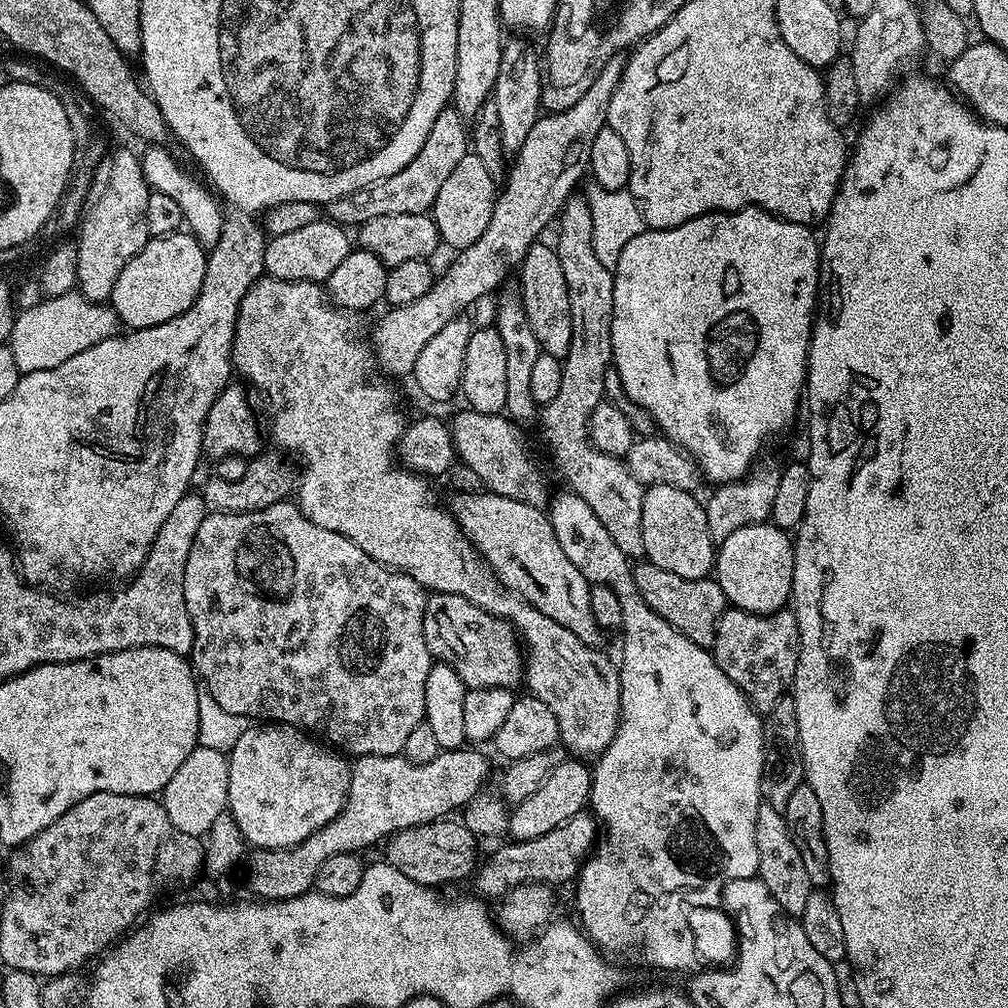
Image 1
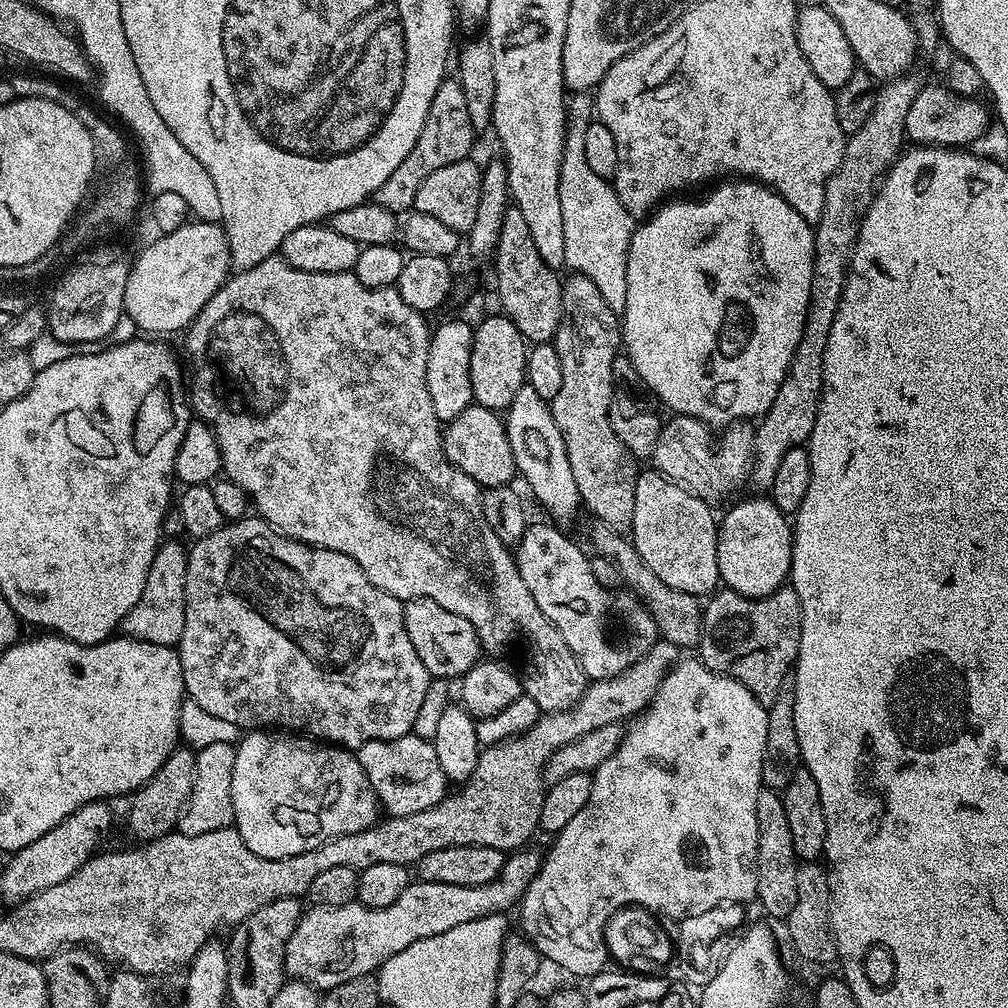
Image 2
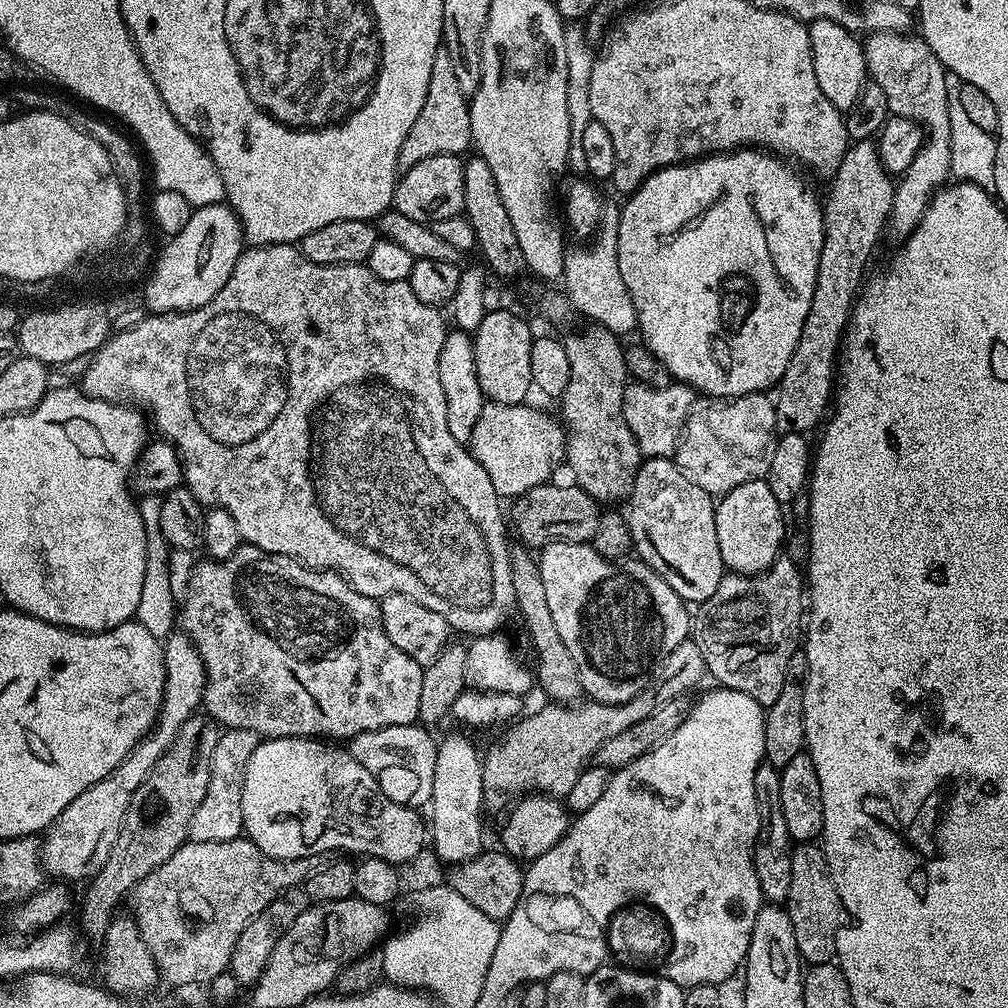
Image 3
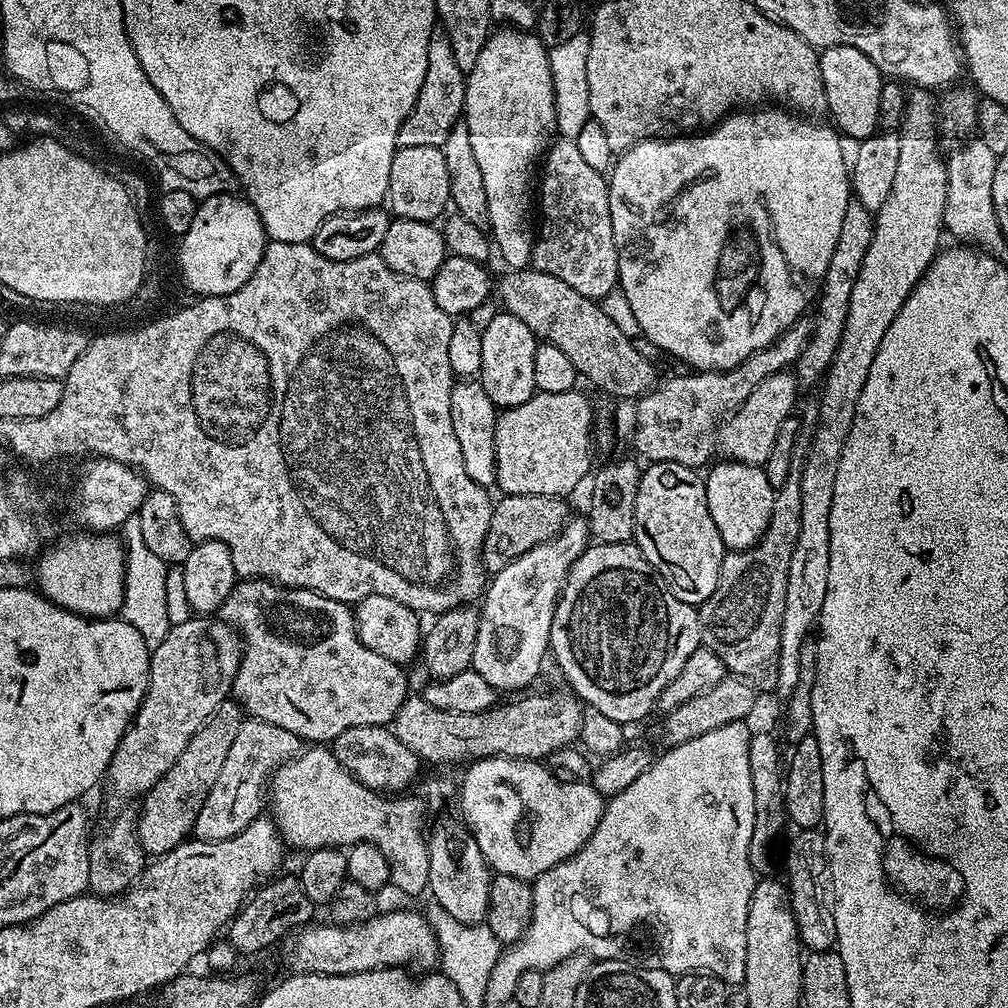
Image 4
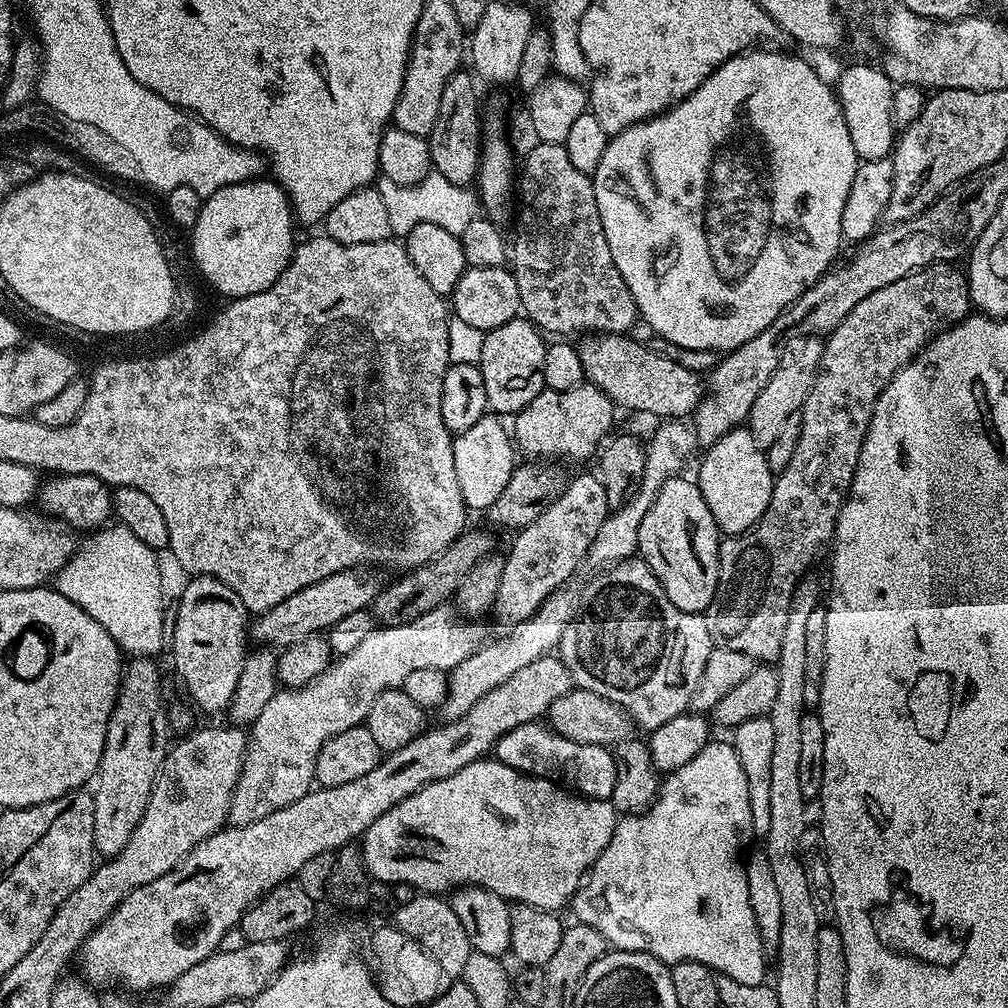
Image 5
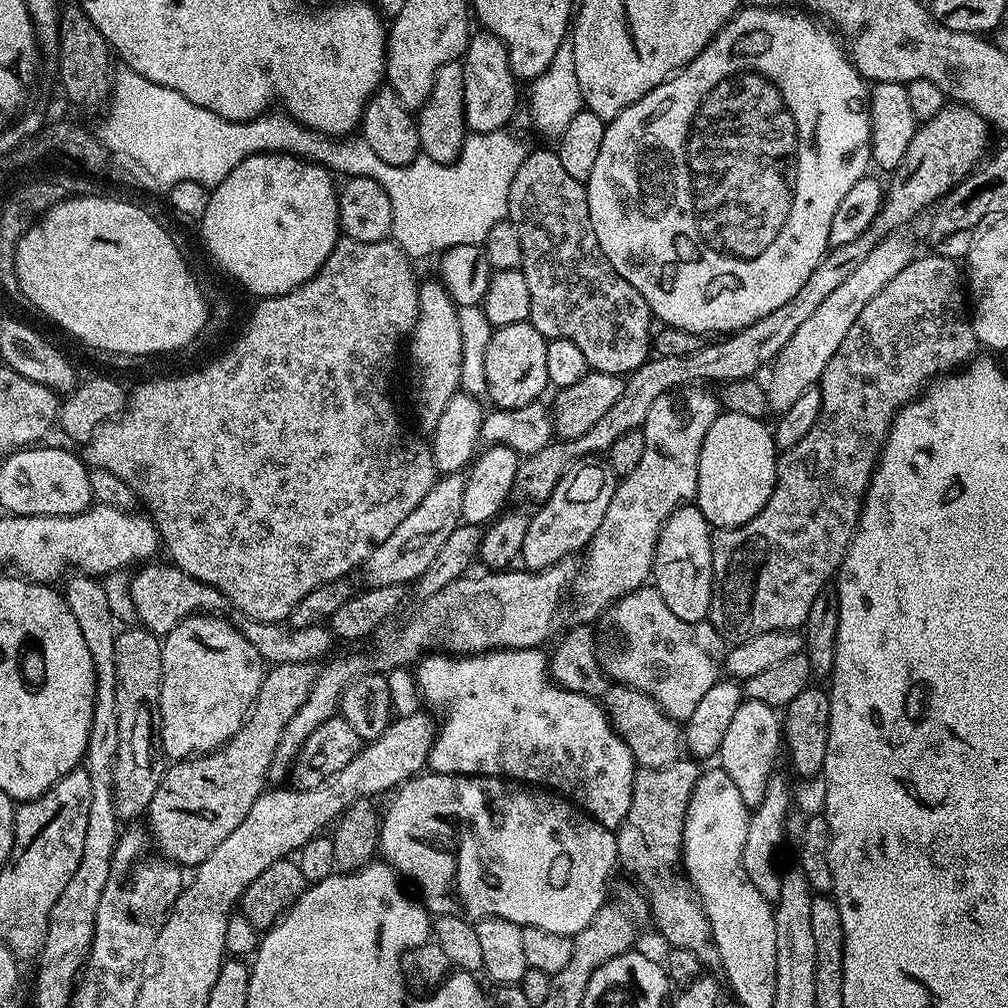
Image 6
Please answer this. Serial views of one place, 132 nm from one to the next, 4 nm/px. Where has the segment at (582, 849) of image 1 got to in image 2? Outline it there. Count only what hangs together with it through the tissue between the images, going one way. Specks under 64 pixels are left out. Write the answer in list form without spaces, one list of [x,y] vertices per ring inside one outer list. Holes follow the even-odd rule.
[[[517,850],[507,857],[502,866],[502,870],[490,882],[486,882],[482,886],[450,886],[446,882],[430,882],[429,880],[417,879],[415,882],[409,883],[407,888],[401,888],[398,898],[394,902],[383,906],[369,906],[359,902],[353,902],[346,906],[318,906],[311,905],[301,915],[298,926],[290,934],[290,938],[284,943],[284,971],[293,981],[307,984],[316,990],[327,990],[338,986],[339,983],[350,982],[351,979],[360,977],[371,977],[382,965],[390,958],[394,958],[394,954],[398,954],[398,950],[406,950],[406,946],[414,946],[414,942],[418,942],[422,938],[434,938],[434,934],[446,934],[446,930],[454,930],[454,926],[462,926],[462,922],[470,922],[474,918],[482,918],[483,916],[494,916],[497,914],[507,913],[507,908],[515,909],[520,903],[520,899],[524,896],[524,891],[530,886],[530,882],[538,874],[540,869],[541,853],[528,852],[529,850]]]

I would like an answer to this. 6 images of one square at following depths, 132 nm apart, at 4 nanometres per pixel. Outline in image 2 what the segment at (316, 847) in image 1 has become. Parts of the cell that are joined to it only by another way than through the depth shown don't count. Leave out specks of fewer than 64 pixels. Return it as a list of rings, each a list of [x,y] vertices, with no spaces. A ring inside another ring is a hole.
[[[409,734],[393,740],[366,742],[354,753],[373,787],[379,807],[389,817],[418,814],[418,810],[432,808],[449,791],[448,775],[442,770],[442,762],[438,762],[438,754],[430,740]]]

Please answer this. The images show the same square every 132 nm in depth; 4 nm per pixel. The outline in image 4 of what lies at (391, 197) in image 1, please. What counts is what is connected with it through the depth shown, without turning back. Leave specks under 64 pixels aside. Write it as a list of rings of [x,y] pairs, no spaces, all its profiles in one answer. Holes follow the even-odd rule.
[[[434,30],[430,34],[430,47],[426,49],[426,78],[422,78],[422,90],[418,94],[410,114],[404,119],[398,130],[397,148],[405,148],[406,146],[434,146],[438,148],[446,142],[446,138],[450,138],[450,130],[454,130],[454,126],[461,123],[464,115],[465,79],[466,74],[458,66],[458,62],[454,62],[454,50],[450,47],[450,38],[443,30]]]

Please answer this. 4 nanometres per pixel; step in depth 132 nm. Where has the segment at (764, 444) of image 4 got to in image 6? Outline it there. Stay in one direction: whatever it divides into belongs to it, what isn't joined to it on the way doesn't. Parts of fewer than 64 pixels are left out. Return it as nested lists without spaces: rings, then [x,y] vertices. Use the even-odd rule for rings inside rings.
[[[900,230],[892,232],[877,248],[870,250],[870,254],[866,254],[866,258],[858,262],[854,274],[850,274],[850,278],[846,278],[842,286],[837,286],[826,298],[826,302],[822,302],[822,306],[818,306],[818,310],[814,310],[814,314],[810,314],[810,318],[806,318],[806,322],[798,326],[798,331],[790,337],[790,342],[782,346],[770,365],[772,377],[766,380],[768,407],[773,413],[790,410],[790,405],[803,392],[819,385],[820,375],[826,370],[830,358],[834,358],[838,346],[842,346],[846,330],[854,326],[866,302],[870,302],[870,298],[874,298],[874,294],[878,294],[878,290],[882,290],[882,286],[886,286],[886,282],[890,282],[894,274],[906,270],[906,266],[910,266],[910,262],[916,259],[916,244],[910,237],[903,236],[904,234]]]

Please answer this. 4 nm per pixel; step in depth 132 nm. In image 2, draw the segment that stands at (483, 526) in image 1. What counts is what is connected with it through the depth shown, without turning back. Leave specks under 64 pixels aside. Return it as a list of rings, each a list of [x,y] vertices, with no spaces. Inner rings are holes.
[[[529,523],[524,536],[514,548],[514,559],[516,570],[520,573],[522,582],[526,582],[526,590],[538,602],[538,610],[546,614],[546,618],[566,638],[566,646],[574,654],[576,661],[580,663],[585,677],[589,681],[609,680],[618,674],[622,674],[631,664],[640,659],[655,646],[658,633],[654,618],[648,612],[647,606],[643,604],[631,590],[624,590],[620,596],[620,624],[608,624],[608,596],[609,589],[602,587],[598,578],[590,570],[590,559],[564,532],[555,528],[557,525]]]

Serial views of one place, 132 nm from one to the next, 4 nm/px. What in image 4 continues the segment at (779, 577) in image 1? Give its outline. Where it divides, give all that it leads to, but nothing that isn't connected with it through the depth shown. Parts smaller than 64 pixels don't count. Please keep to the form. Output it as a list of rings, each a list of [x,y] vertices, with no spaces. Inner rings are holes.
[[[737,460],[719,463],[713,463],[706,472],[706,506],[710,506],[710,518],[714,518],[714,526],[718,526],[725,549],[741,552],[760,541],[772,520],[776,489],[770,486],[763,467]]]

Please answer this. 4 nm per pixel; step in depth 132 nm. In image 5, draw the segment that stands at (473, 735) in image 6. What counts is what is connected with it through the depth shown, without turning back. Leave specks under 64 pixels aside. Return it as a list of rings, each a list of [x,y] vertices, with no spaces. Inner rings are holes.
[[[533,722],[523,724],[510,730],[496,743],[495,759],[501,760],[506,766],[524,772],[528,776],[537,776],[543,780],[551,780],[553,784],[561,785],[590,800],[611,800],[614,782],[616,781],[615,755],[603,744],[583,744],[574,742],[562,734],[558,734],[547,723]]]

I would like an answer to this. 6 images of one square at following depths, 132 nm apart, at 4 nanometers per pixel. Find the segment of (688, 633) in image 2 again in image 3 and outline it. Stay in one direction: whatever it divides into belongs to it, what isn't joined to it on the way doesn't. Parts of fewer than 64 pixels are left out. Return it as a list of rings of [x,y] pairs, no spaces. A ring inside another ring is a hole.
[[[549,482],[539,484],[526,494],[515,497],[510,512],[510,528],[516,531],[516,536],[521,545],[532,550],[539,550],[545,544],[552,544],[556,540],[574,542],[575,544],[589,543],[600,525],[601,505],[590,494],[577,488],[575,483],[556,484]]]

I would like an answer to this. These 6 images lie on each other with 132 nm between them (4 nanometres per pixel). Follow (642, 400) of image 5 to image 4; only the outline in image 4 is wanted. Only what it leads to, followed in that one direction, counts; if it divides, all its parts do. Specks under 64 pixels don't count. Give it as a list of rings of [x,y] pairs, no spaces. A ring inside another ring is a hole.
[[[531,266],[505,273],[494,284],[494,292],[503,311],[514,314],[514,318],[522,318],[537,341],[553,344],[564,351],[570,362],[574,362],[577,373],[583,379],[585,376],[594,387],[601,388],[608,396],[632,402],[657,383],[657,365],[634,350],[633,337],[622,334],[622,330],[606,318],[597,301],[586,298],[586,294],[578,294],[578,290],[574,290],[574,286],[566,286],[562,278],[554,278],[554,274],[539,272]]]

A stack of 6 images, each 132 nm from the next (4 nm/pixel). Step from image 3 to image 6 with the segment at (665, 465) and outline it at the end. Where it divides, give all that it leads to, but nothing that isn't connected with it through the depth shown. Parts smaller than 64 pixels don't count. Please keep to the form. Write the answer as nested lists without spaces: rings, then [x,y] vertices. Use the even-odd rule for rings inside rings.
[[[695,503],[678,507],[661,528],[657,540],[654,587],[662,594],[662,602],[682,622],[699,624],[708,620],[712,605],[712,533],[708,519]]]

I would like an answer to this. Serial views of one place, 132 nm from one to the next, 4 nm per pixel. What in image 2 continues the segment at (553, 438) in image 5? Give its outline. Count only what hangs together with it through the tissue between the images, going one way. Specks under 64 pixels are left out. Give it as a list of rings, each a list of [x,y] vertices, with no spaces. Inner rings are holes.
[[[475,402],[468,404],[458,418],[447,421],[442,432],[446,458],[462,474],[470,474],[481,489],[511,485],[517,475],[514,454],[510,454],[510,442],[506,438],[503,419],[486,406]]]

